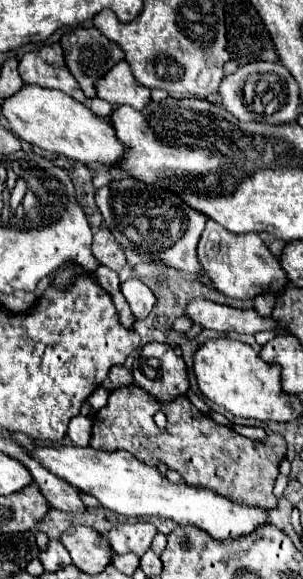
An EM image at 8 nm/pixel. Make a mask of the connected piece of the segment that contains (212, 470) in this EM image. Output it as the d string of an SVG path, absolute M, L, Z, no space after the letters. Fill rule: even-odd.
M135 383L115 389L107 405L95 413L91 447L101 451L129 451L139 461L155 467L167 463L169 469L179 471L191 485L209 487L233 501L267 509L277 507L273 485L279 475L279 465L287 457L287 443L281 433L267 431L265 441L251 441L229 427L217 425L187 397L175 397L169 403L161 403ZM157 411L163 411L167 417L163 431L153 421Z

